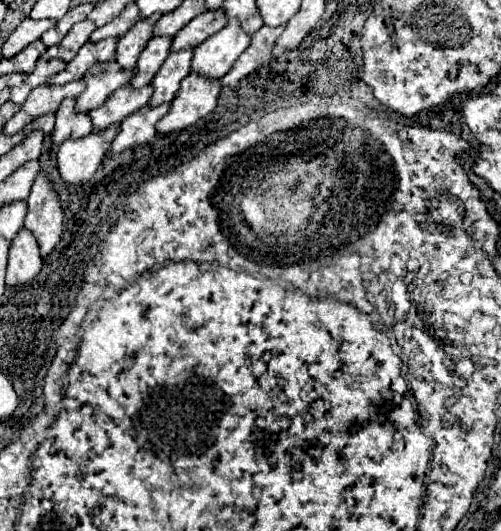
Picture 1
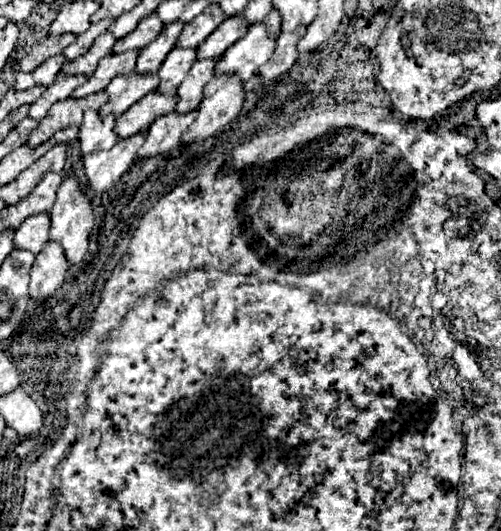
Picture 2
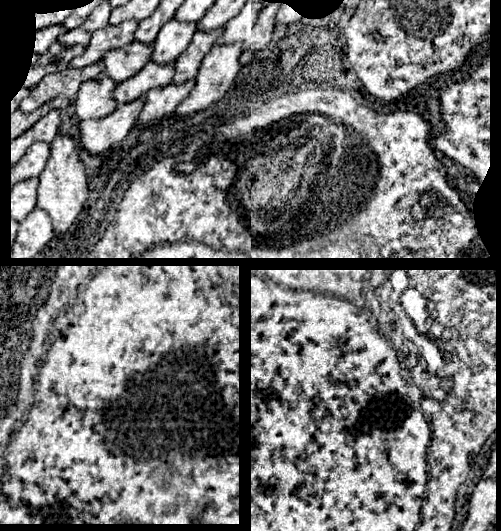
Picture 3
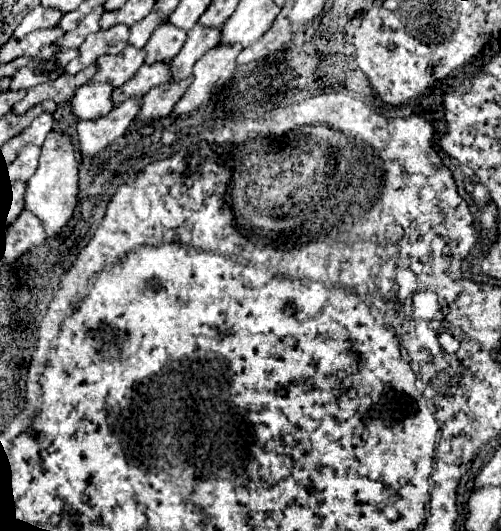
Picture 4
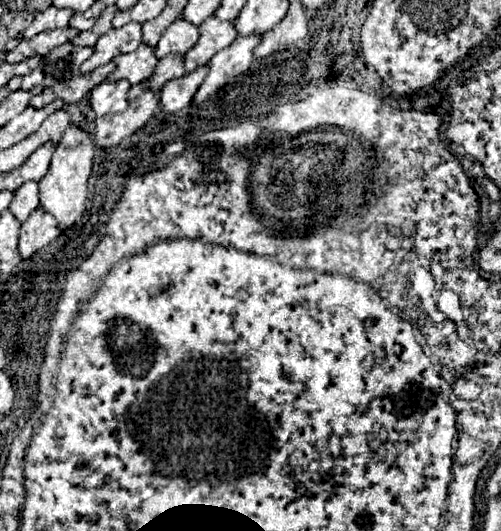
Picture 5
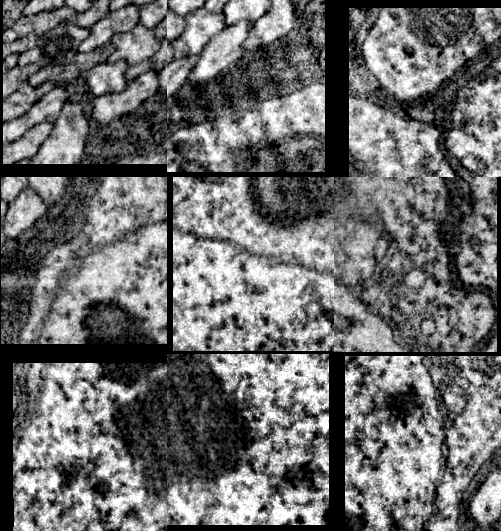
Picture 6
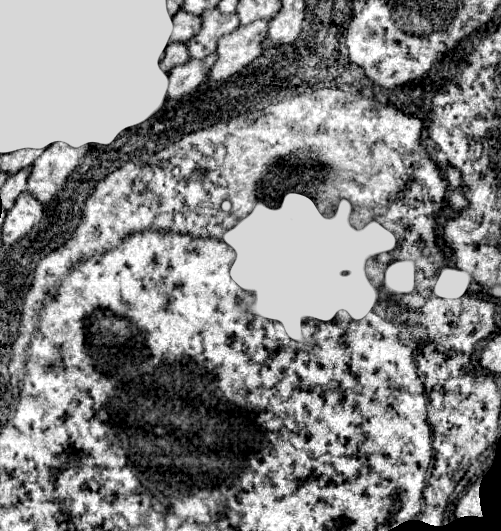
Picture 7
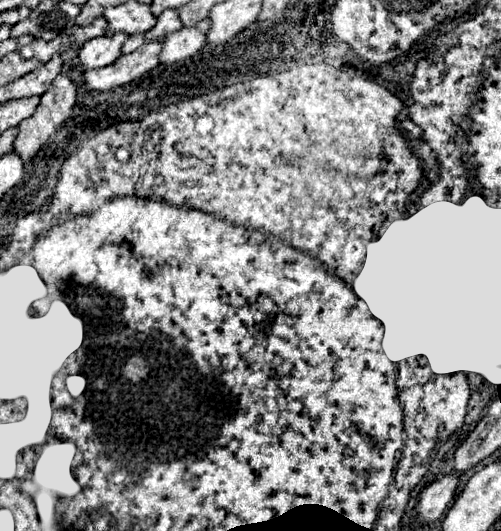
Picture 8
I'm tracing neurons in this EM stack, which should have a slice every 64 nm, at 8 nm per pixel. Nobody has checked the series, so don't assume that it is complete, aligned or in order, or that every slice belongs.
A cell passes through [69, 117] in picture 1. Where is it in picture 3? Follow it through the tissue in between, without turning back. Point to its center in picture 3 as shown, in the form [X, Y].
[93, 101]

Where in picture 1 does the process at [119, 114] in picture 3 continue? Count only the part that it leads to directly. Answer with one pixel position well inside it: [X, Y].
[77, 162]

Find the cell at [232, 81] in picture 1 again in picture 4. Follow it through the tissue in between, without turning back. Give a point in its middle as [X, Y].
[280, 33]

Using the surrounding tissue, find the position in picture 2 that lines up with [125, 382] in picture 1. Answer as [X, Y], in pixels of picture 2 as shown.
[153, 398]

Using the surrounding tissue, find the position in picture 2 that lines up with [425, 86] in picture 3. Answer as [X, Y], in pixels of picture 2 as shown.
[455, 100]

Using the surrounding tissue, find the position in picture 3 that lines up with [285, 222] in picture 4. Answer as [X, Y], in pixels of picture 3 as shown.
[274, 214]

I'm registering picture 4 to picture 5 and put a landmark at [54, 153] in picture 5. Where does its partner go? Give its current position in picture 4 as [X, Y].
[42, 150]

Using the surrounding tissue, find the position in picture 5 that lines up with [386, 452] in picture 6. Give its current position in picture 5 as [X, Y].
[396, 445]

